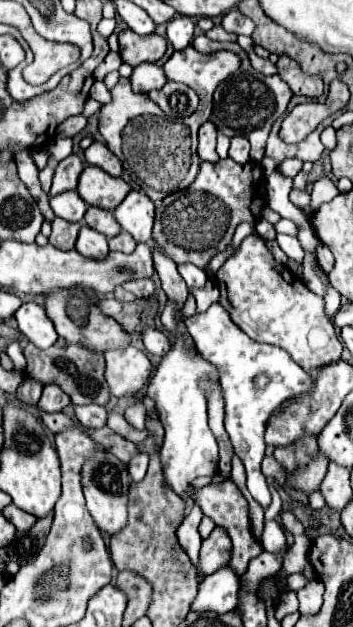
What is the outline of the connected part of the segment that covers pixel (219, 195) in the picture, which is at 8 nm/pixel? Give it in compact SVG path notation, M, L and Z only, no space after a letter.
M230 157L218 163L200 163L200 171L186 191L176 191L156 205L152 241L176 263L194 263L212 275L208 269L210 259L226 251L238 223L248 221L254 227L264 207L266 187L260 163L248 161L246 165L238 165Z

